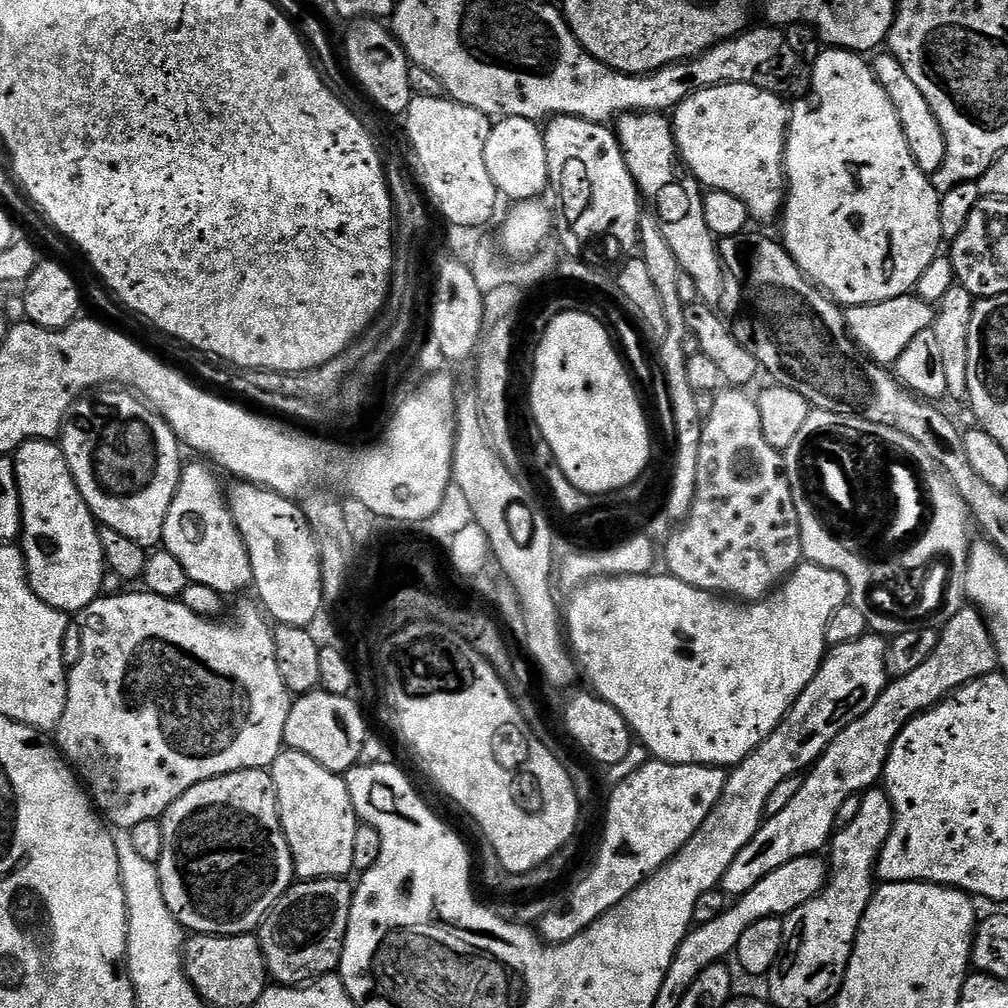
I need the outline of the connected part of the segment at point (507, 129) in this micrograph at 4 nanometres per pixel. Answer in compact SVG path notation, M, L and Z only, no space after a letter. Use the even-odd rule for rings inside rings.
M506 116L497 119L493 123L492 129L490 130L490 138L486 138L486 170L490 170L490 178L494 178L494 186L496 187L497 193L501 197L509 196L509 201L519 202L521 200L534 200L543 197L543 192L546 193L550 188L550 181L548 178L548 163L546 162L546 146L544 145L544 133L542 131L541 125L535 120L527 120L526 118L518 118L517 116Z

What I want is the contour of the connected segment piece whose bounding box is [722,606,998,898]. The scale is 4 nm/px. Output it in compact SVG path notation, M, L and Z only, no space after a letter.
M966 606L958 610L939 633L940 641L934 646L934 654L930 654L918 670L906 674L906 678L892 680L874 706L870 706L862 718L850 722L850 726L826 746L815 764L807 769L802 790L794 794L786 810L767 817L738 858L730 862L730 870L726 870L722 881L725 896L735 898L746 894L753 886L758 886L766 874L774 874L778 866L786 866L786 862L794 858L823 853L828 839L837 831L835 819L846 800L881 783L888 755L900 731L914 717L945 700L957 688L997 671L996 644L979 608Z

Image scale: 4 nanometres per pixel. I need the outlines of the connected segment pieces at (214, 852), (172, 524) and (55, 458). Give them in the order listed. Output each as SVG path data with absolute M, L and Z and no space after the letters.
M243 768L225 776L215 776L206 782L198 782L198 786L190 786L190 790L186 790L186 794L178 798L178 802L174 802L164 811L162 823L164 845L162 846L162 858L158 865L162 882L162 898L166 898L166 906L170 906L170 914L174 914L174 918L178 918L178 922L189 933L205 936L242 936L255 933L264 923L265 916L272 911L272 907L282 899L284 893L294 883L292 851L286 842L286 834L282 830L278 794L274 790L274 778L271 771L262 768Z
M211 463L192 464L180 473L180 485L174 494L170 514L166 514L166 526L162 541L163 551L174 554L186 569L193 584L210 586L221 596L231 597L231 592L240 592L252 582L252 567L242 534L232 517L226 488L216 477L217 469Z
M28 440L16 449L14 463L16 485L20 491L22 551L24 564L28 568L28 584L34 594L38 594L38 598L42 598L42 602L50 607L65 614L79 614L104 592L106 565L100 537L101 525L93 516L90 506L86 506L59 443L51 440Z

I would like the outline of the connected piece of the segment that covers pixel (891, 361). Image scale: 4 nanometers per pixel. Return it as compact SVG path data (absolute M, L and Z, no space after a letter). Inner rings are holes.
M909 294L898 298L890 298L886 302L878 302L877 304L857 304L849 307L845 311L844 317L848 323L848 334L856 341L856 347L860 349L861 353L869 361L881 366L892 366L895 365L898 358L902 358L902 350L906 350L906 346L910 346L910 342L914 342L914 338L918 338L918 334L931 329L936 314L937 309L933 305L928 304L915 294Z

